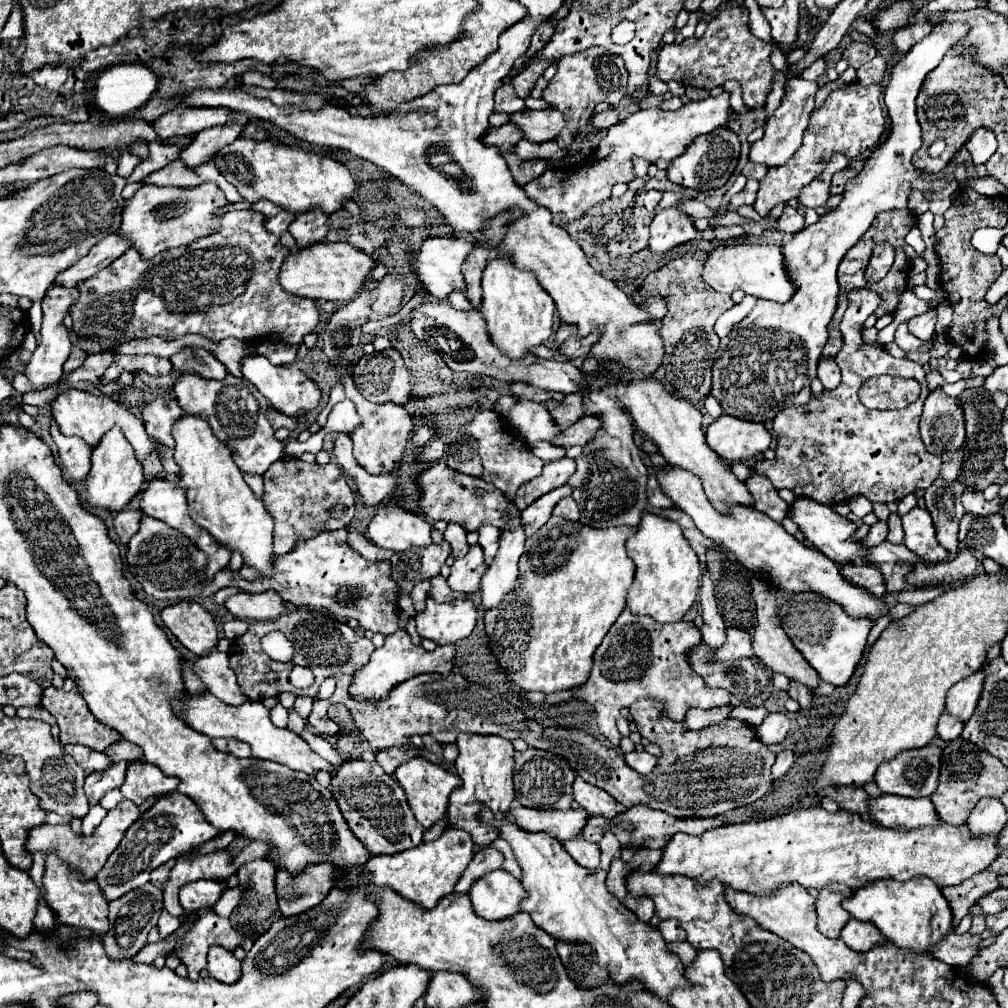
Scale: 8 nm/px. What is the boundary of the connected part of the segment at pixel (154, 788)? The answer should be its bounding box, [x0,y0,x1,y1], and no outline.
[121,761,177,805]

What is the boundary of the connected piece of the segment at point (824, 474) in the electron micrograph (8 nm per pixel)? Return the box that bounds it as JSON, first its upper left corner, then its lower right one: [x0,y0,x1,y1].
[755,289,963,505]

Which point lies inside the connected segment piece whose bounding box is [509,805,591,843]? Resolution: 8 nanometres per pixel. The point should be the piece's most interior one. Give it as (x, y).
(567, 824)

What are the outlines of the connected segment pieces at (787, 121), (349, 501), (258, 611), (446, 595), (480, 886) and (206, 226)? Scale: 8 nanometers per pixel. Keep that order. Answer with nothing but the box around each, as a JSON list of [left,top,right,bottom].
[[749,77,817,167],[263,457,355,555],[225,591,287,621],[429,575,467,603],[469,869,525,921],[121,183,229,259]]

